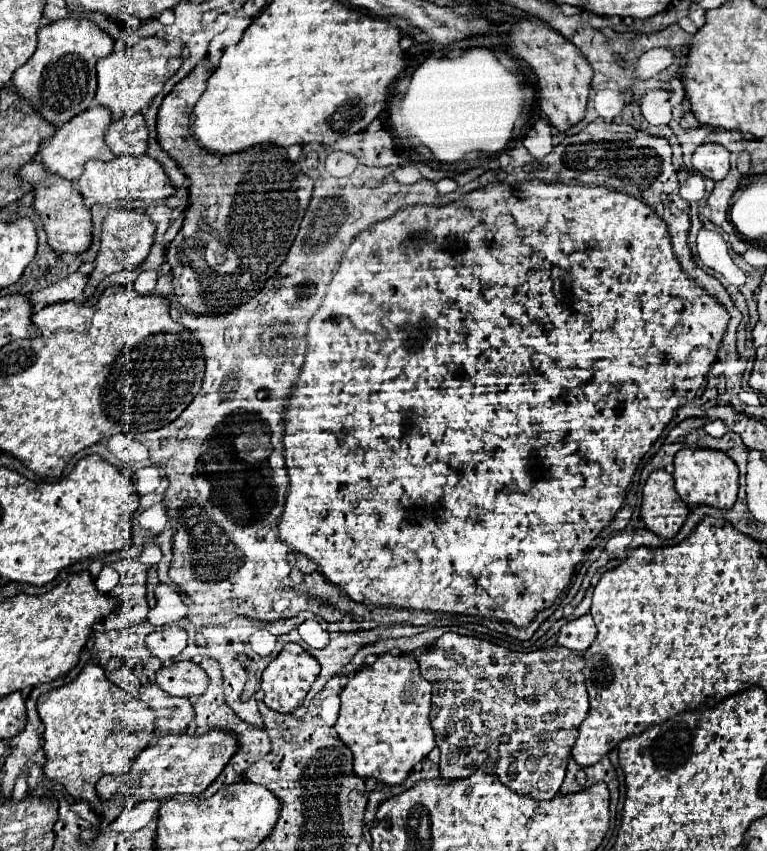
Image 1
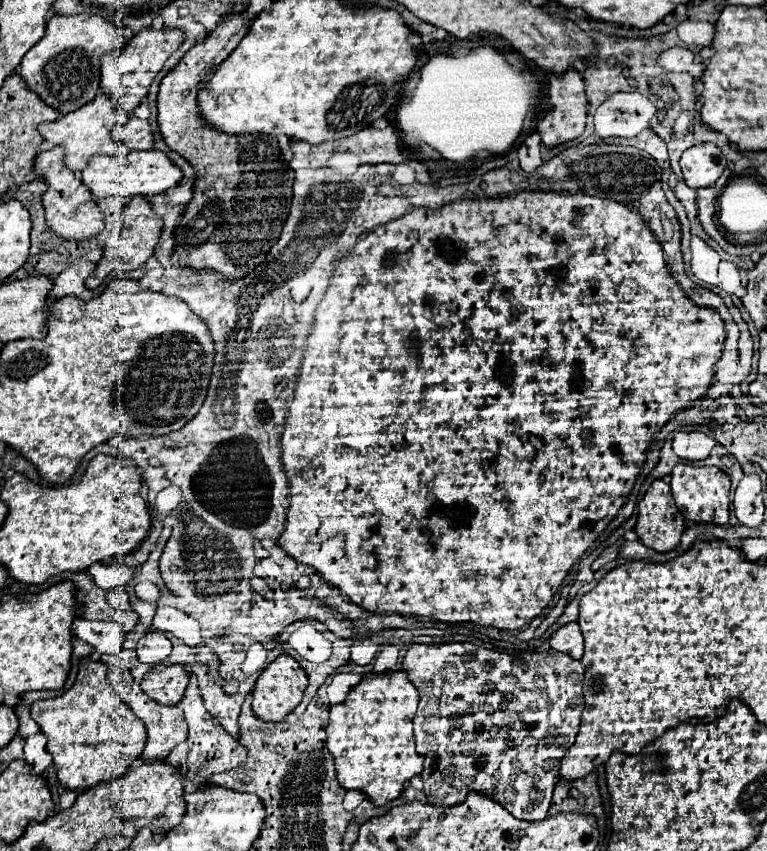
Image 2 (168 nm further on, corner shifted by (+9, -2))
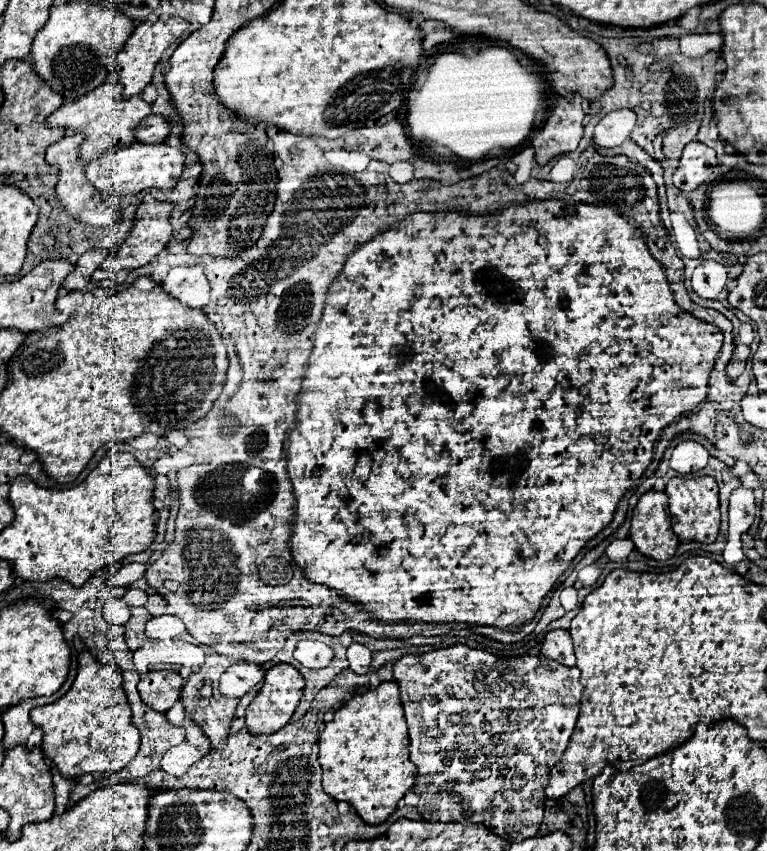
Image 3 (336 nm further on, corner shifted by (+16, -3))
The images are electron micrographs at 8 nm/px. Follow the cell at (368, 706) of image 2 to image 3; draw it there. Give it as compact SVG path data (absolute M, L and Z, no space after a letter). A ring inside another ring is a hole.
M382 682L376 690L368 690L366 694L352 696L342 708L334 712L334 720L326 724L324 732L318 738L318 762L322 766L322 786L328 796L336 802L348 802L354 806L358 816L366 824L382 824L396 810L396 804L404 798L404 794L414 786L416 766L412 766L408 758L408 732L404 710L400 704L400 694L396 682Z

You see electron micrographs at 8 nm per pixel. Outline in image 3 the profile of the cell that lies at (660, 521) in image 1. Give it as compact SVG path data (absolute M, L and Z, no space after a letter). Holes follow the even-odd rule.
M650 490L638 500L638 506L632 512L630 540L642 556L658 562L676 554L678 536L672 532L668 496L664 492Z

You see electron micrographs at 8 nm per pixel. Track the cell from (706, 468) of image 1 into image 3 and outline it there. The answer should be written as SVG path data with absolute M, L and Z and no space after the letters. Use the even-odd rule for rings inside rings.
M678 476L666 484L664 490L670 498L670 518L672 528L678 540L696 540L696 542L714 542L720 530L720 508L718 508L718 484L714 478L700 476L700 478L686 478Z

